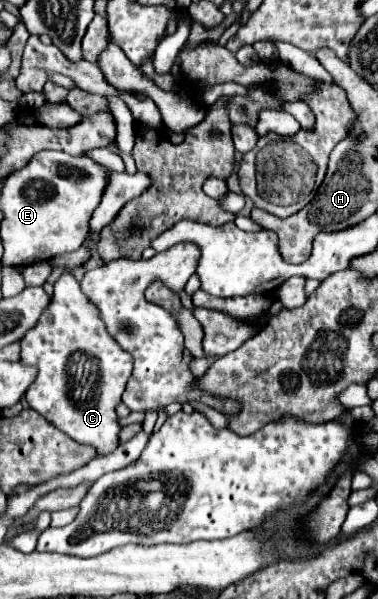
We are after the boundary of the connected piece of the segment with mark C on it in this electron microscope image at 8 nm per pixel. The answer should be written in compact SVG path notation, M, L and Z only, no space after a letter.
M63 274L39 322L21 340L21 362L37 366L37 380L27 390L27 402L45 420L69 434L75 442L93 446L97 456L119 446L119 418L115 408L133 370L131 356L107 334L97 308L85 298L79 282Z

